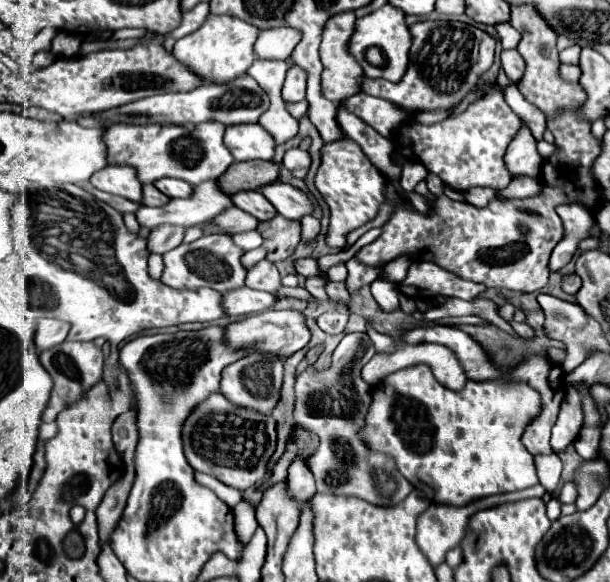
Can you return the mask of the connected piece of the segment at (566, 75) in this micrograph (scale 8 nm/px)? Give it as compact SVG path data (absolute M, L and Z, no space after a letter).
M561 65L561 77L565 81L571 81L571 83L577 83L579 77L581 77L581 69L577 65Z

